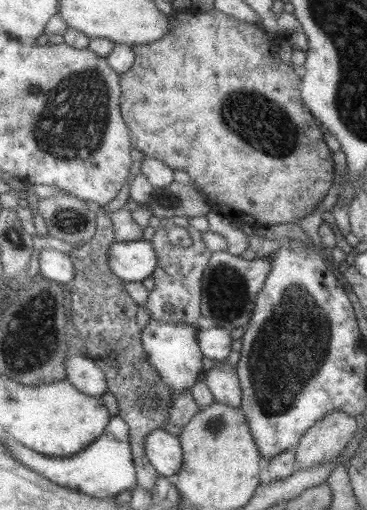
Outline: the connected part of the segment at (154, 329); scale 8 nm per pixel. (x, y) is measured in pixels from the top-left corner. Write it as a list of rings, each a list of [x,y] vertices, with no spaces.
[[[149,319],[148,324],[140,332],[140,343],[142,344],[142,349],[146,354],[148,363],[155,369],[155,372],[163,380],[163,383],[171,389],[171,395],[173,396],[181,393],[183,389],[190,390],[195,385],[195,382],[200,380],[198,373],[203,372],[201,368],[203,366],[201,363],[202,354],[195,337],[197,330],[197,327],[191,327],[191,325],[185,325],[183,323],[163,323]]]

